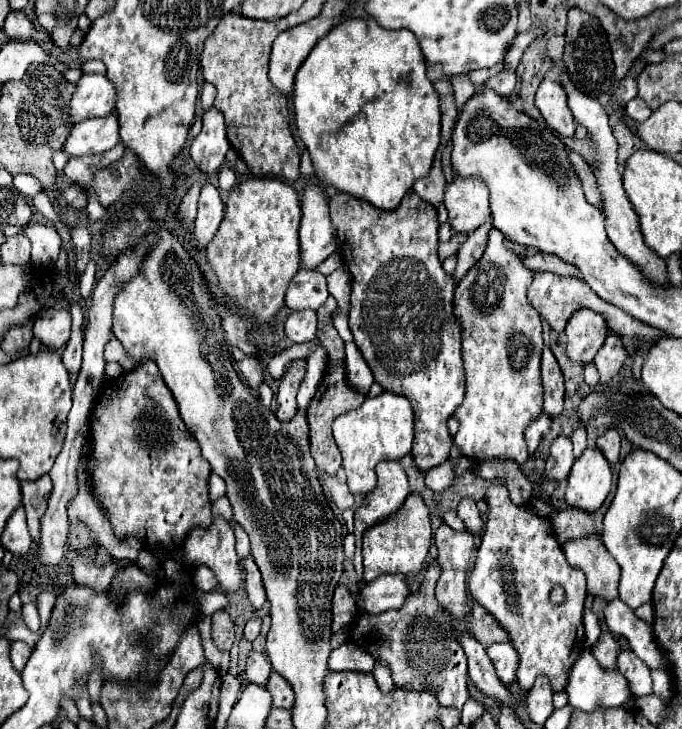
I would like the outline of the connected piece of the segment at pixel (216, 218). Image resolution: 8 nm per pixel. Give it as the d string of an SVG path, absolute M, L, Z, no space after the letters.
M206 183L200 193L196 227L192 231L192 241L194 241L196 249L206 247L212 241L222 217L224 217L224 205L222 205L220 193L218 193L218 187Z

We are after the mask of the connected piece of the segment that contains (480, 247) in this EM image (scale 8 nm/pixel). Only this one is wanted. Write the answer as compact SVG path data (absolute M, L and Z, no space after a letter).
M484 223L480 225L480 229L474 229L468 239L462 243L460 251L458 251L458 265L456 265L456 273L454 273L454 281L460 281L470 267L476 265L476 261L482 257L486 243L488 243L488 231L490 231L492 223Z

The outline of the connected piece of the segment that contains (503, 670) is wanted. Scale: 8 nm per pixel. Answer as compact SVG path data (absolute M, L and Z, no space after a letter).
M494 643L486 651L488 651L488 657L494 661L494 667L496 667L500 681L504 681L506 685L516 681L520 657L518 657L514 645L512 643Z

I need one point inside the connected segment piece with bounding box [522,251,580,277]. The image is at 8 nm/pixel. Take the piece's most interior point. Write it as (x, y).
(538, 261)

